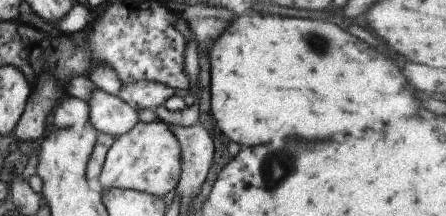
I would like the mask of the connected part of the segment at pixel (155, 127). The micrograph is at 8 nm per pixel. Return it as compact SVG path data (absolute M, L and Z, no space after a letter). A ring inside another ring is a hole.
M162 120L137 121L127 132L115 137L107 149L98 176L101 193L115 187L168 198L180 177L180 152L180 142Z

